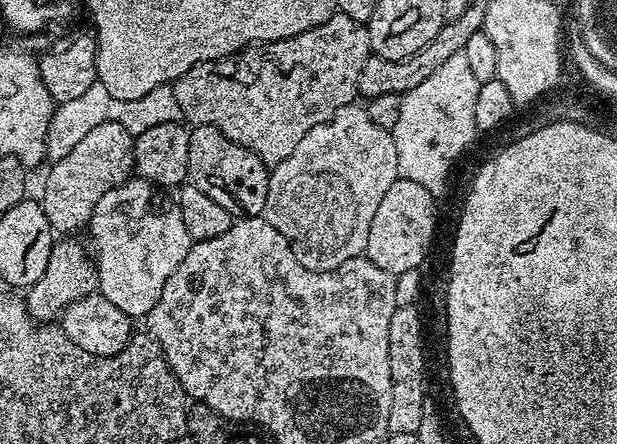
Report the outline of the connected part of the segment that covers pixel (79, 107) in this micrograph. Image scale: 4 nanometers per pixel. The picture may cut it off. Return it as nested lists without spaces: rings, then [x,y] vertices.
[[[93,84],[88,86],[88,91],[81,98],[72,98],[55,107],[46,135],[46,155],[51,161],[64,158],[93,127],[104,122],[119,123],[135,137],[144,130],[150,129],[151,126],[160,126],[160,122],[179,122],[181,120],[182,111],[179,103],[176,102],[173,87],[169,84],[156,86],[156,90],[144,94],[144,98],[135,100],[112,98],[112,94],[108,94],[108,90],[104,90],[102,84]]]

